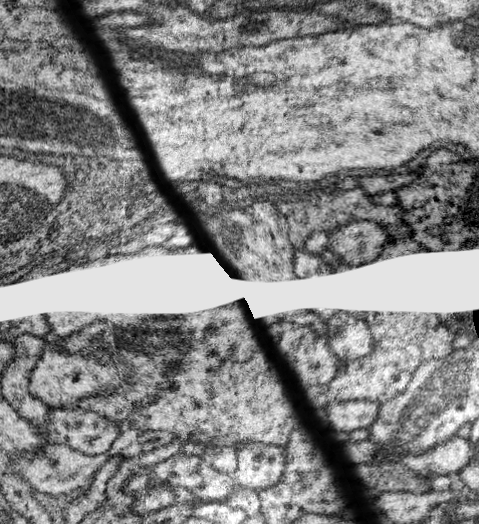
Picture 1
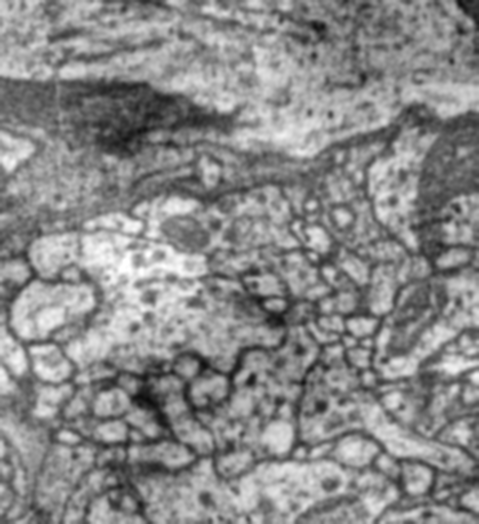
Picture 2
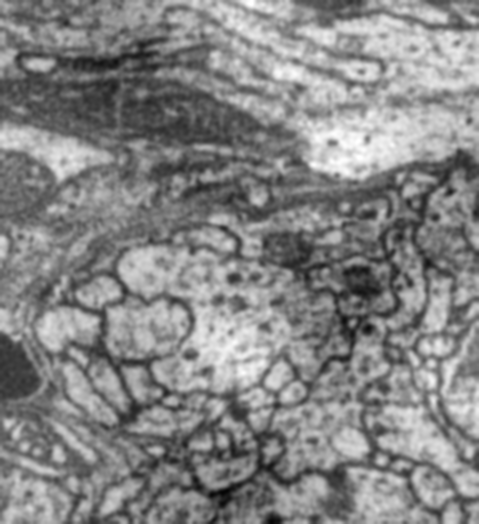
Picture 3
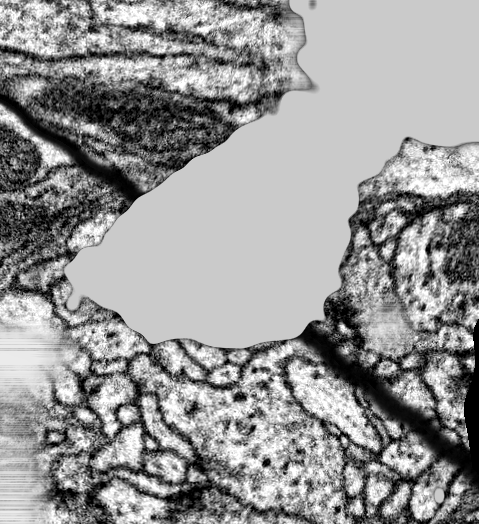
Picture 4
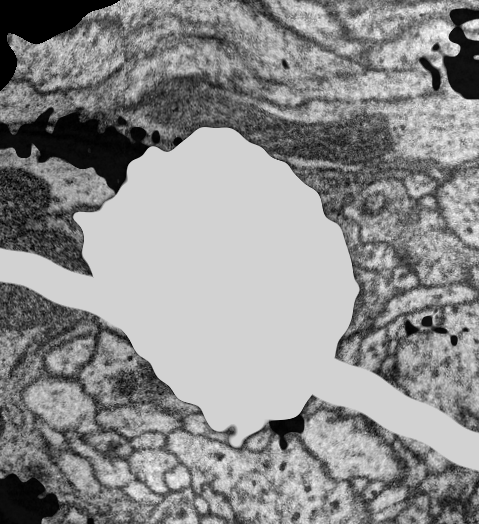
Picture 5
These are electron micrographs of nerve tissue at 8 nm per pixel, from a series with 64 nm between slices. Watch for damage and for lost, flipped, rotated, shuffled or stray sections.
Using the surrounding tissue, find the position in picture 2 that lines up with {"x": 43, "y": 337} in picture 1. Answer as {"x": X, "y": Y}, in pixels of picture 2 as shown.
{"x": 24, "y": 281}

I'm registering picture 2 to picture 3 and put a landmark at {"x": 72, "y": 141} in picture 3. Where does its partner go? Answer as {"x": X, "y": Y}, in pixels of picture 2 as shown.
{"x": 19, "y": 135}

